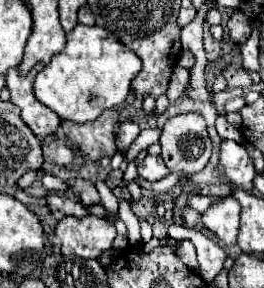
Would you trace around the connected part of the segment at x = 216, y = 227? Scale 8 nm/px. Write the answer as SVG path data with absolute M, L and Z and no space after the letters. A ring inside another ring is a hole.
M227 196L219 206L213 206L203 214L203 224L223 246L237 244L239 234L239 202Z

